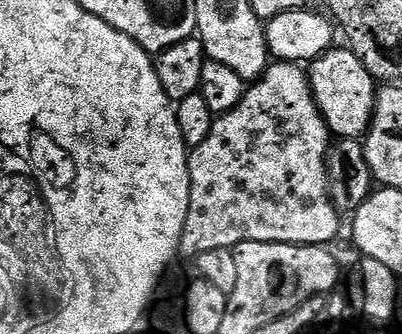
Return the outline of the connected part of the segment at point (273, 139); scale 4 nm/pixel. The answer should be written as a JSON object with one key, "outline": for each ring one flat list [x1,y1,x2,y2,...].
{"outline":[[280,61,271,64,265,73,247,88,235,109,227,113,215,116,212,131,208,131,208,139,204,143,193,146,189,150,190,162,190,210,188,219,184,223,182,232,181,256,197,259,204,255,204,251,216,251,217,249,233,249,240,243,255,241,256,243,284,243,285,245,325,245,331,244,330,240,338,233,343,218,340,216,334,204,330,202,330,180,326,170,326,154,330,152,332,134,322,118,318,104,314,98,314,92,310,86,307,70,301,64,293,61]]}

